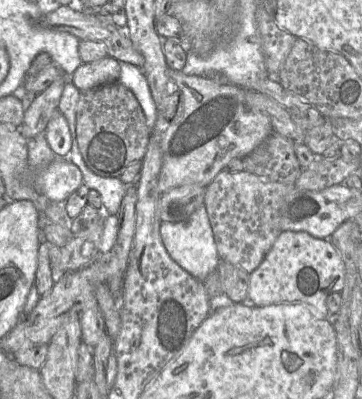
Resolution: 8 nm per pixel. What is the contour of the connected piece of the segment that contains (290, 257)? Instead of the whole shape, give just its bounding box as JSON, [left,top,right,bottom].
[248,231,345,317]

